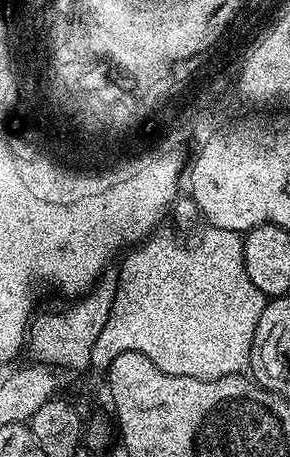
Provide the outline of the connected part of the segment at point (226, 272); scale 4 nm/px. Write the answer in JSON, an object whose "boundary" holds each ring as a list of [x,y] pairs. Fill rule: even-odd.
{"boundary":[[[214,227],[204,230],[196,245],[175,245],[172,249],[169,238],[152,235],[134,246],[118,262],[116,295],[109,319],[93,345],[92,370],[106,371],[113,359],[125,353],[145,355],[145,359],[153,359],[153,363],[157,363],[157,367],[169,375],[185,375],[189,379],[206,381],[243,373],[250,366],[257,319],[261,319],[261,311],[265,311],[268,298],[257,287],[253,287],[245,271],[242,252],[235,251],[230,257],[227,253],[219,254],[215,246],[218,241],[224,241],[227,245],[235,241],[236,244],[237,234]]]}

